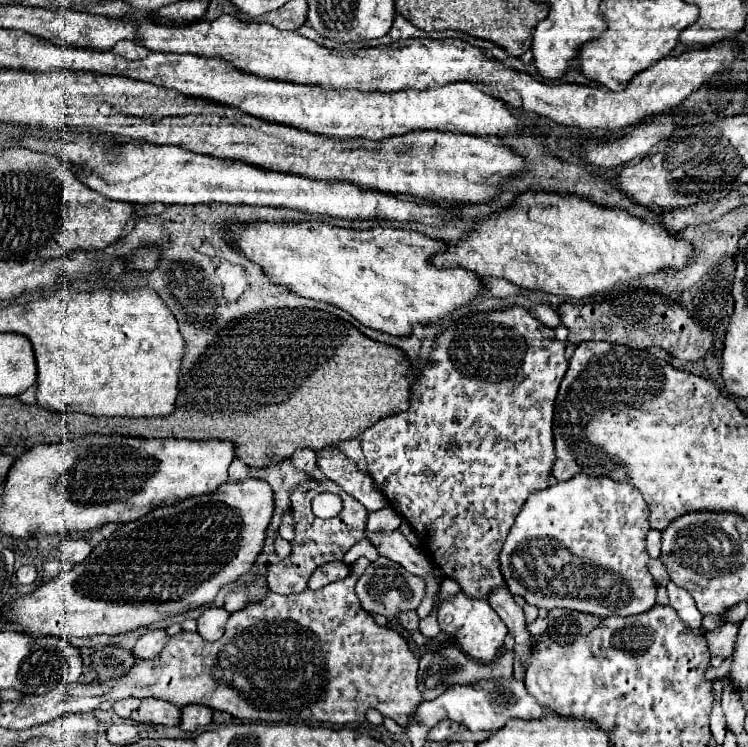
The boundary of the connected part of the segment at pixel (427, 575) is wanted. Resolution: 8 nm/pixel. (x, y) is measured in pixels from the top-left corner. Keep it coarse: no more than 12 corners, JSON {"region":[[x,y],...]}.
{"region":[[370,535],[380,555],[398,561],[426,581],[426,595],[416,609],[432,611],[440,579],[428,557],[400,535]]}

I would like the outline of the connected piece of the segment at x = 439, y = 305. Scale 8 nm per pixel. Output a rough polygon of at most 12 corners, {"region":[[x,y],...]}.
{"region":[[318,221],[232,227],[300,297],[406,337],[488,291],[446,243]]}

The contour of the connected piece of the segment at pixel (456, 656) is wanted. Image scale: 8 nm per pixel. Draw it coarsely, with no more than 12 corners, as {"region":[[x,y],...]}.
{"region":[[456,643],[420,657],[418,689],[436,699],[450,685],[512,675],[512,653],[484,665]]}

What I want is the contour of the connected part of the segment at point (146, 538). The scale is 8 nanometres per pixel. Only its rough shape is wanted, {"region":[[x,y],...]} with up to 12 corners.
{"region":[[262,479],[158,507],[20,597],[30,635],[214,601],[274,515]]}

